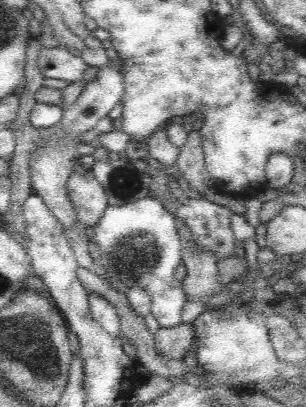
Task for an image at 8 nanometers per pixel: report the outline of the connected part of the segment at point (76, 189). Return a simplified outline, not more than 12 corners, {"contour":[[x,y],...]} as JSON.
{"contour":[[79,163],[67,178],[78,222],[95,226],[108,206],[103,185]]}

